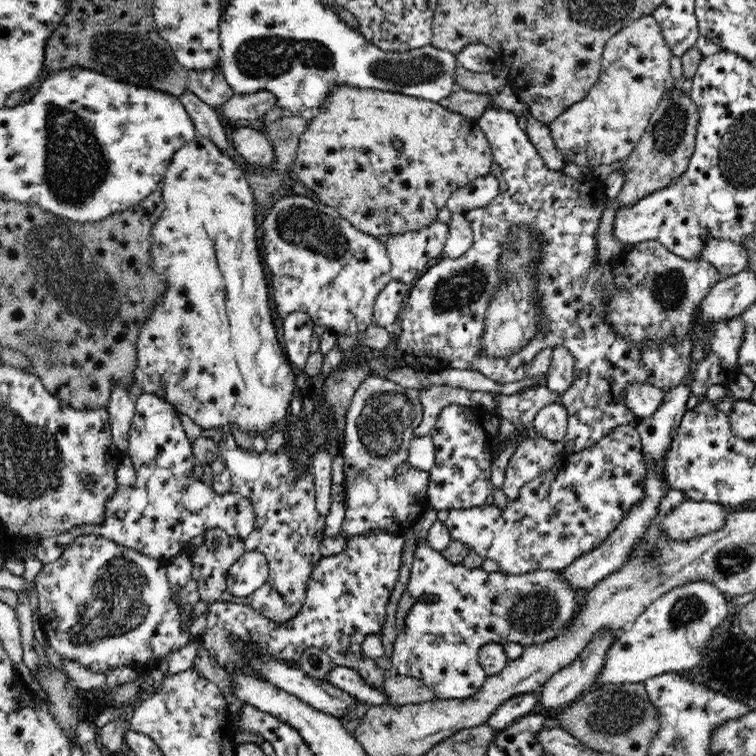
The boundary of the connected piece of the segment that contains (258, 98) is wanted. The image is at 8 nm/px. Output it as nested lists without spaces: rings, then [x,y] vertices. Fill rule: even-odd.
[[[267,90],[252,94],[234,94],[215,111],[220,118],[229,121],[249,120],[259,125],[263,116],[275,104],[275,95]]]

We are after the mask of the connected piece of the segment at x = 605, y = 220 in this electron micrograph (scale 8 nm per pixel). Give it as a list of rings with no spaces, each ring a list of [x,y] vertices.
[[[668,84],[658,108],[650,117],[644,134],[622,165],[625,171],[625,182],[618,196],[609,200],[606,204],[607,208],[602,212],[598,230],[596,230],[596,243],[598,243],[596,263],[612,262],[620,258],[622,252],[632,250],[633,244],[622,243],[614,235],[614,218],[616,218],[617,209],[635,206],[634,204],[642,200],[644,196],[652,194],[654,190],[670,186],[674,178],[679,178],[681,174],[684,174],[694,152],[699,116],[697,106],[692,102],[689,94],[680,91],[680,84],[671,87]]]

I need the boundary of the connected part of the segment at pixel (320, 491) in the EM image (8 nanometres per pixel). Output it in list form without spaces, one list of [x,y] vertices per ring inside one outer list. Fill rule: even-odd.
[[[320,450],[313,456],[313,476],[316,484],[316,510],[325,519],[330,512],[332,504],[332,462],[330,454],[325,450]]]

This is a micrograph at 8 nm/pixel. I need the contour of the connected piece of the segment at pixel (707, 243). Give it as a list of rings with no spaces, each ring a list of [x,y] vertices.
[[[702,238],[704,250],[699,258],[710,261],[722,278],[732,276],[748,266],[748,251],[744,246],[721,238]]]

